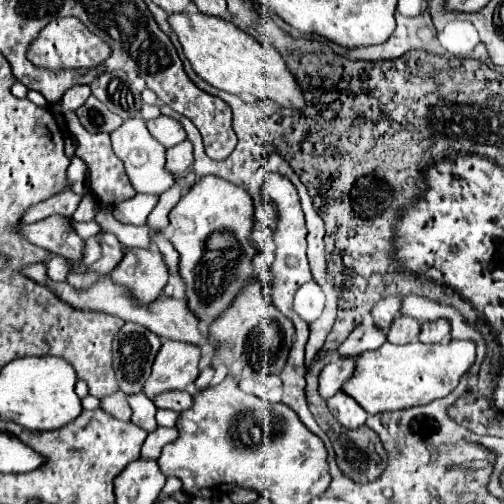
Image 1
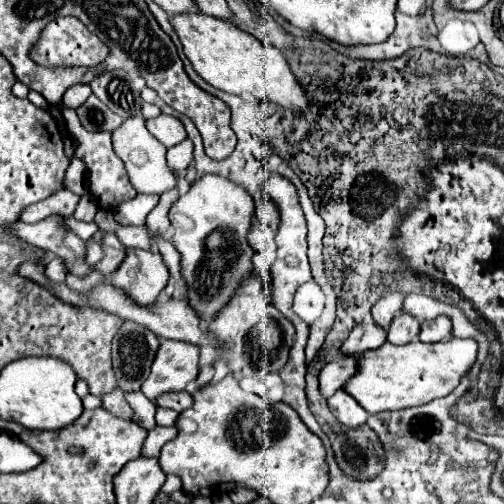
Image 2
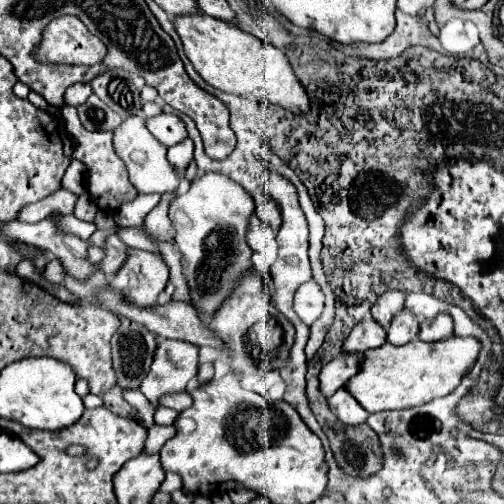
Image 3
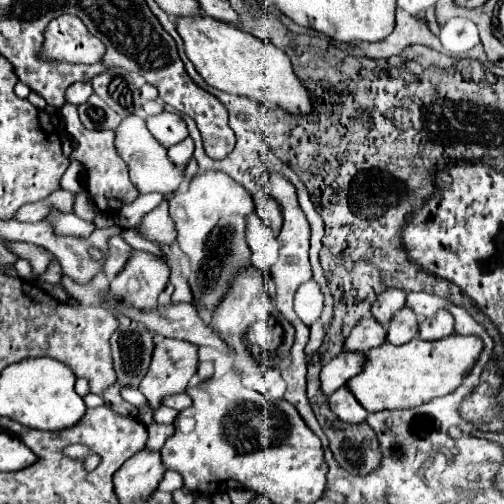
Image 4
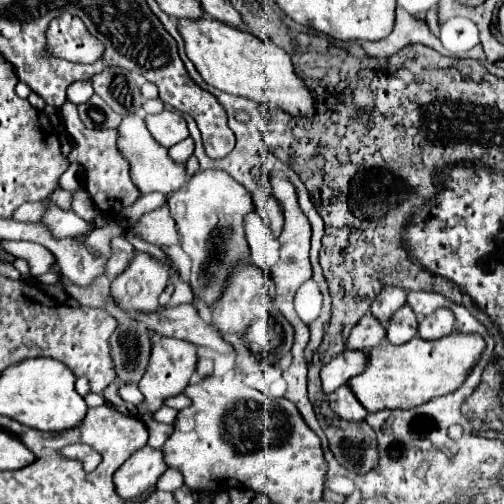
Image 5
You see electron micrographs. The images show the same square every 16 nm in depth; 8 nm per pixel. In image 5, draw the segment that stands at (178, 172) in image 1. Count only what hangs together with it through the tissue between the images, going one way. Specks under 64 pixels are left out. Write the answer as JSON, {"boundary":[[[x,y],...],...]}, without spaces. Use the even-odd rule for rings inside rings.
{"boundary":[[[188,136],[188,138],[184,138],[180,144],[174,144],[168,152],[170,152],[170,156],[172,156],[176,162],[184,164],[184,162],[188,160],[188,156],[194,152],[194,140]]]}

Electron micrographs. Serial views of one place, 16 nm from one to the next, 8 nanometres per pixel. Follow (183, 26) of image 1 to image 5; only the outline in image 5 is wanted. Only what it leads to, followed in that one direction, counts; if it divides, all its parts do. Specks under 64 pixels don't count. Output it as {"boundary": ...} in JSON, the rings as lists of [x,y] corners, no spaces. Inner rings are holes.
{"boundary":[[[180,20],[180,34],[186,42],[186,54],[206,84],[258,104],[280,108],[290,116],[312,116],[316,102],[312,90],[294,72],[290,54],[276,44],[264,42],[250,32],[226,26],[218,20]]]}

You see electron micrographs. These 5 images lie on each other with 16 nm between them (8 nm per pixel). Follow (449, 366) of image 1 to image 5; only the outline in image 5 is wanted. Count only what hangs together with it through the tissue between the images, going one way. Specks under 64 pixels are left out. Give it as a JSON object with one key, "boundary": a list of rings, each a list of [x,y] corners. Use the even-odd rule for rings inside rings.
{"boundary":[[[454,330],[438,340],[422,340],[420,336],[416,336],[402,346],[388,344],[384,348],[374,348],[370,352],[368,368],[348,380],[348,384],[368,412],[386,408],[416,408],[436,396],[454,392],[472,372],[484,350],[486,344],[480,334],[462,334]]]}

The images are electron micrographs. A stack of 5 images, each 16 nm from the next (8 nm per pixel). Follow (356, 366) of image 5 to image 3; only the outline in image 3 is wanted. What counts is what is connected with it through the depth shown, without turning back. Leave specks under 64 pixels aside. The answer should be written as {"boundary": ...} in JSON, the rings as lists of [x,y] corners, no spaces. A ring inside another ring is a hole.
{"boundary":[[[342,352],[334,360],[330,360],[320,372],[320,390],[324,396],[332,396],[338,388],[342,388],[356,372],[360,372],[362,354]]]}

